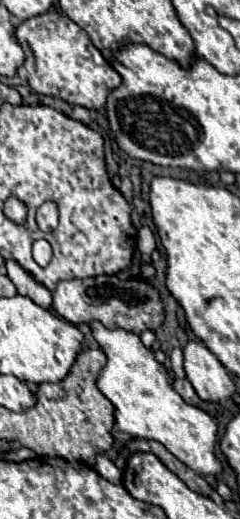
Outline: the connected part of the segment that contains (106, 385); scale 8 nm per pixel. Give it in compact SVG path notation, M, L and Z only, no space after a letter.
M91 321L89 327L95 341L107 355L107 363L97 377L97 387L115 407L113 433L129 433L131 437L159 441L181 463L199 475L219 473L221 463L213 453L217 441L215 421L199 407L181 399L181 395L167 383L167 369L153 359L153 351L141 343L139 335L119 327L107 329L99 321Z

